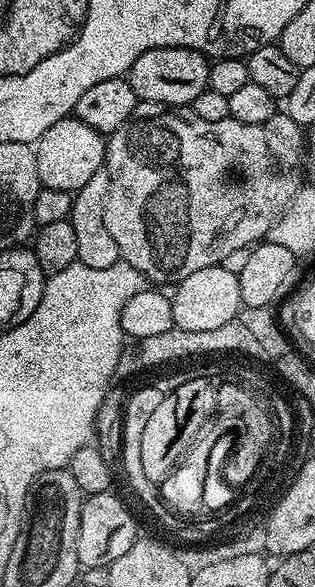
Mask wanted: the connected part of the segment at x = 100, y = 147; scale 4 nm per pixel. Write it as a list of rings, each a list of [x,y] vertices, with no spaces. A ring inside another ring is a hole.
[[[67,116],[60,119],[44,136],[40,136],[34,146],[36,156],[36,172],[40,176],[43,187],[48,190],[69,190],[77,192],[88,184],[91,176],[106,165],[107,139],[88,124],[76,117]]]

